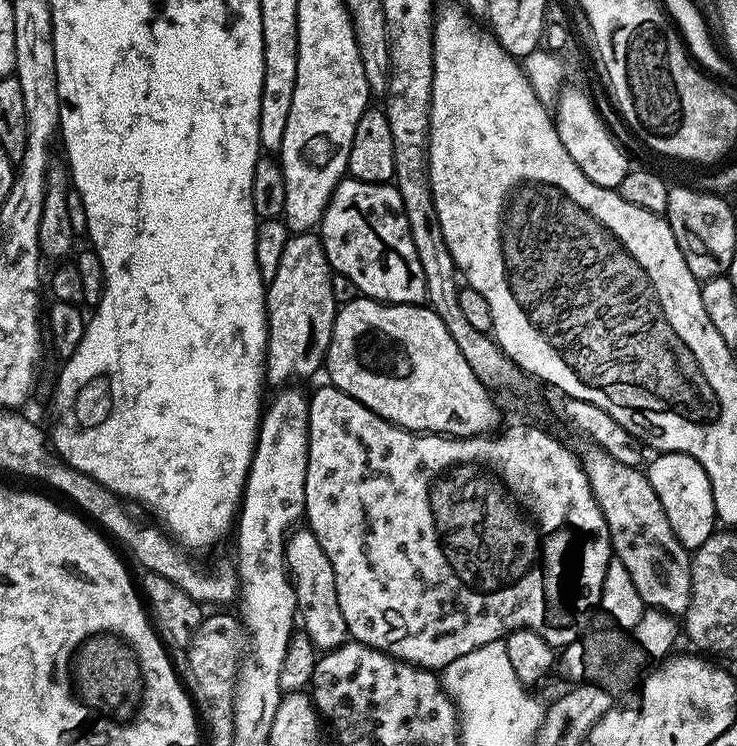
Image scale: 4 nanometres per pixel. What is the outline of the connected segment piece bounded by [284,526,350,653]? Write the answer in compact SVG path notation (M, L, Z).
M307 526L297 527L289 535L284 557L288 574L296 585L296 610L302 631L310 634L321 653L349 643L346 618L342 618L342 606L338 606L338 590L334 586L334 566L330 566L330 558L326 558L326 550L322 550L316 535Z

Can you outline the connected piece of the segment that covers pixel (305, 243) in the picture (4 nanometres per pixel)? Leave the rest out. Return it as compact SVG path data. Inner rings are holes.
M315 231L289 235L274 278L267 281L264 305L268 311L268 341L264 374L269 385L288 386L321 371L328 355L338 305L332 289L334 273Z

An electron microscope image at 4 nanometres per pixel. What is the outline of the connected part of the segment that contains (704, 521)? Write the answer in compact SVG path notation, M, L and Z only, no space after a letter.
M661 452L653 457L647 461L646 475L650 486L654 486L654 494L658 494L658 502L662 502L662 510L666 510L666 518L670 518L678 542L689 550L702 547L718 528L714 494L706 470L686 454Z

